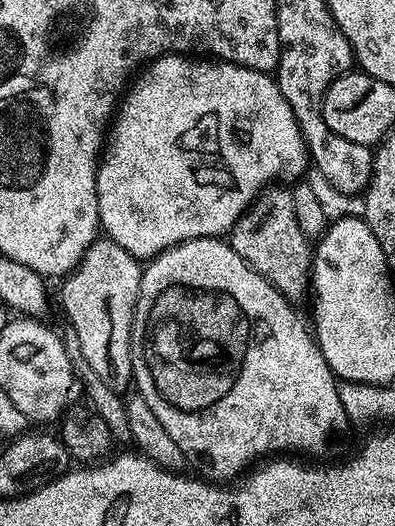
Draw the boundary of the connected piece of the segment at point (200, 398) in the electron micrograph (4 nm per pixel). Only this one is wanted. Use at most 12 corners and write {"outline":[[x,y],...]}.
{"outline":[[230,241],[143,266],[133,386],[216,484],[349,429]]}

